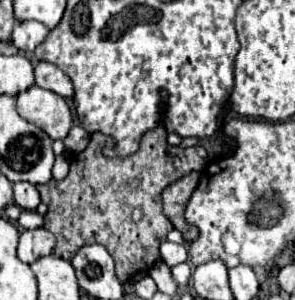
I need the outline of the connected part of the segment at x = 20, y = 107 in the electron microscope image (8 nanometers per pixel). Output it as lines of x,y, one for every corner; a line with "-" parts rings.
37,85
17,95
17,111
23,119
39,125
51,139
65,139
73,125
67,101

